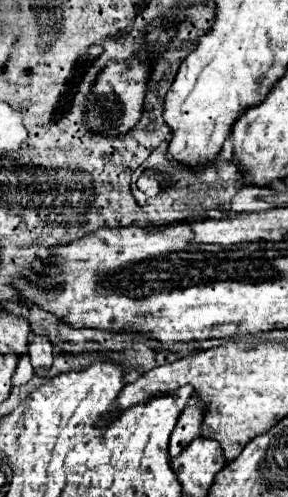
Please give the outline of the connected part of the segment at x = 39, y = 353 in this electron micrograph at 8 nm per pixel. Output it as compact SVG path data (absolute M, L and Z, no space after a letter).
M36 335L30 343L30 361L32 361L32 367L36 371L36 375L44 377L46 371L52 367L52 359L54 359L54 349L50 347L48 339Z

